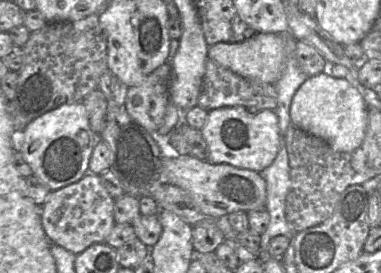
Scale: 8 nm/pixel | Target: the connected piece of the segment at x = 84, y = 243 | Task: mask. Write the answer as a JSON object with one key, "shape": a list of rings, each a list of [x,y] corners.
{"shape":[[[88,172],[78,182],[51,192],[41,207],[42,225],[52,244],[78,255],[94,244],[106,243],[115,225],[114,203],[100,176]]]}

